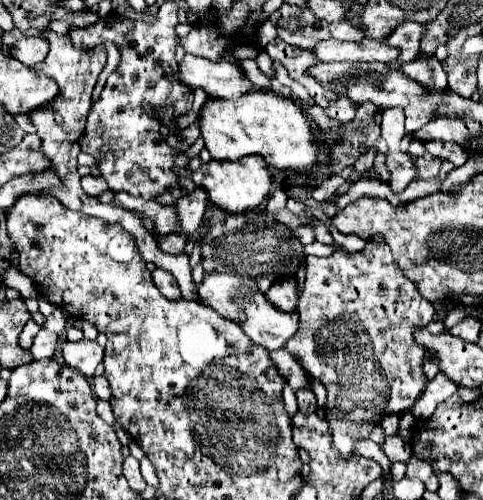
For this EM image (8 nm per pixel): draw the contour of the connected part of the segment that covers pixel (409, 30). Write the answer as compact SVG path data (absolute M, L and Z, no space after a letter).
M403 23L397 27L397 31L393 31L385 41L397 49L401 49L398 59L387 64L387 68L391 70L398 70L403 63L409 62L419 53L421 47L421 39L425 35L423 25L417 23Z

